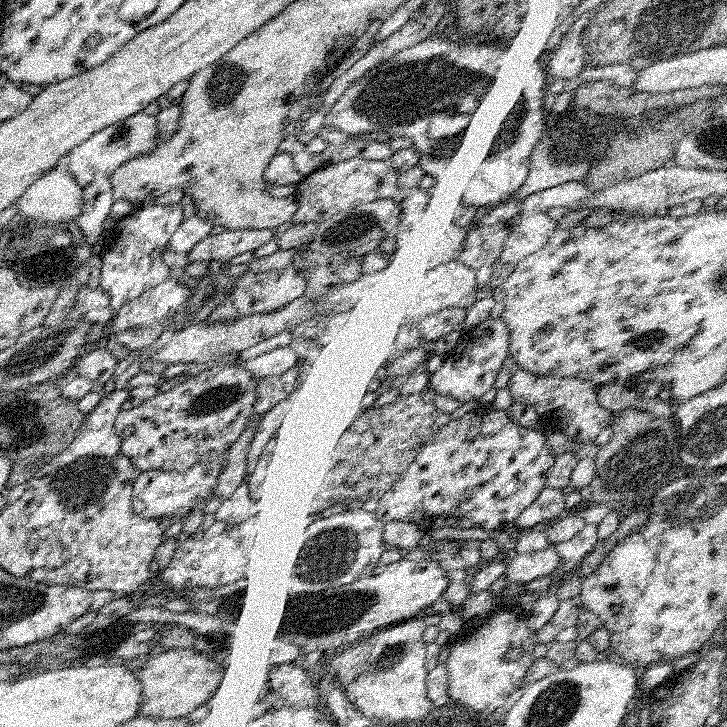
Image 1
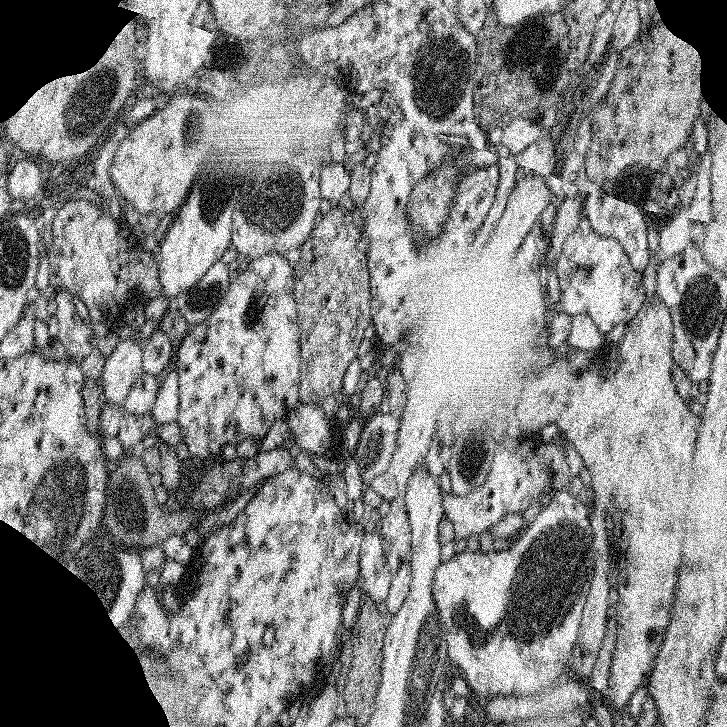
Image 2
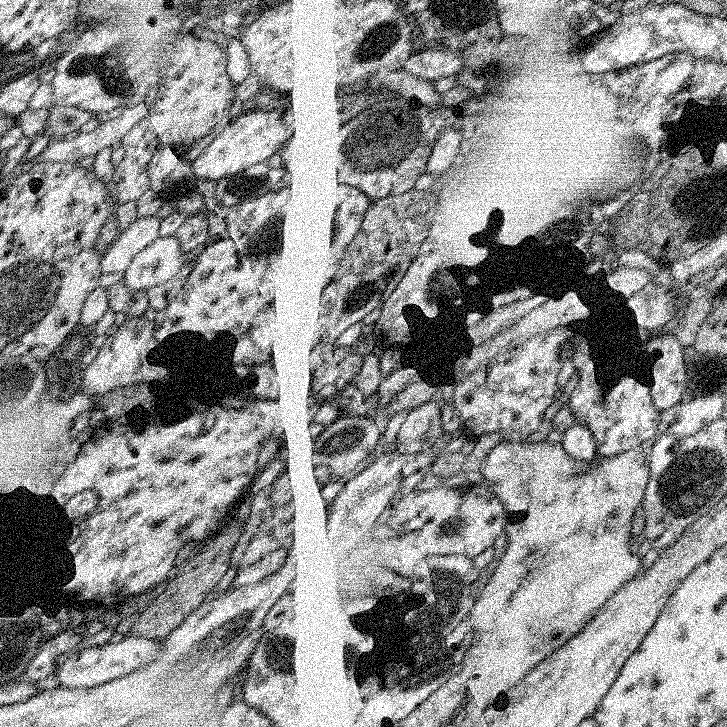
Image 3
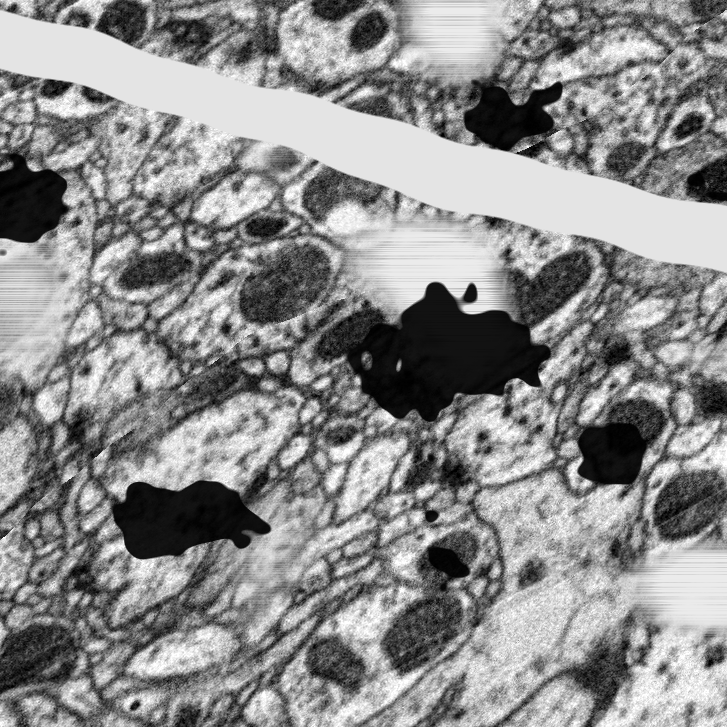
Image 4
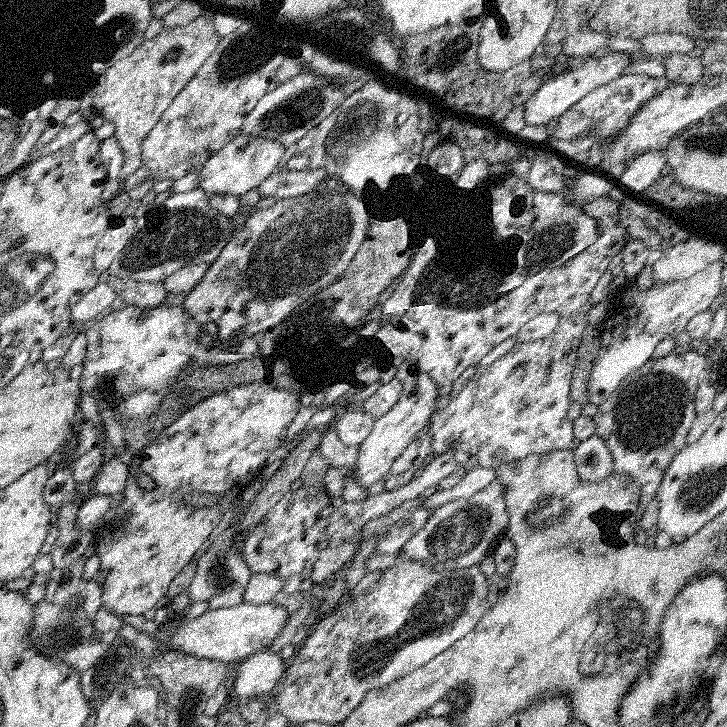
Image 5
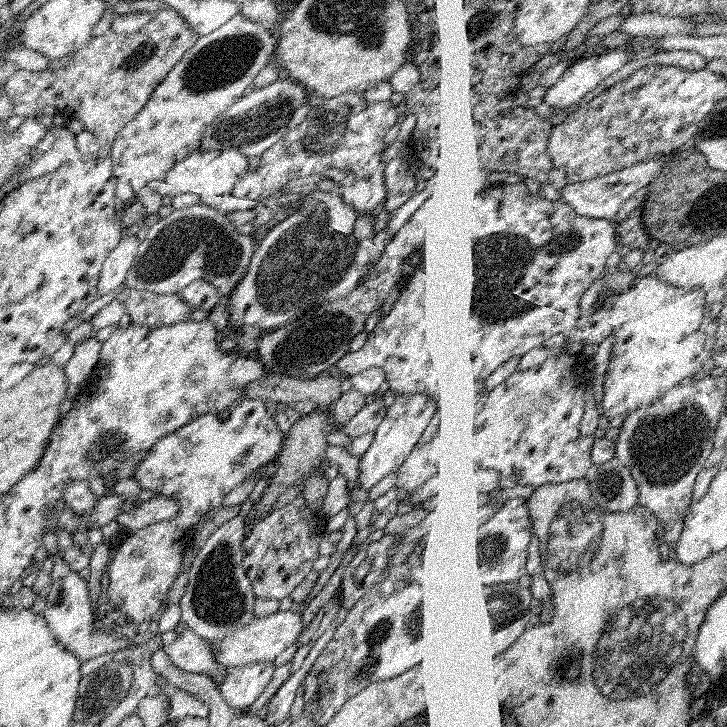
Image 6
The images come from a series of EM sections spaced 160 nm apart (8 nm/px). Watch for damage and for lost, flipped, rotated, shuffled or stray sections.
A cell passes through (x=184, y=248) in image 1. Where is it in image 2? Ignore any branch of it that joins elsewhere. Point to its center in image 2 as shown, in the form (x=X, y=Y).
(x=585, y=335)

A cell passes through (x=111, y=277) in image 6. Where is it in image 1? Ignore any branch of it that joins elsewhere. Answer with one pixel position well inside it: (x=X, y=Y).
(x=521, y=567)

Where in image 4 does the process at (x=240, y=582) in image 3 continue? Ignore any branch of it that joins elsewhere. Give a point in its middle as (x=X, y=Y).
(x=336, y=537)

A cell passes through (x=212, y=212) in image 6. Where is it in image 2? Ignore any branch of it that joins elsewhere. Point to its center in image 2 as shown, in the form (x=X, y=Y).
(x=144, y=392)

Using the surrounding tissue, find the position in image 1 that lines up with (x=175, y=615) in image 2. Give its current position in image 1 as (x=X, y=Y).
(x=695, y=351)

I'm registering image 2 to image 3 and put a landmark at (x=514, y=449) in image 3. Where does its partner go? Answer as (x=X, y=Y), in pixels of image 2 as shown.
(x=546, y=375)

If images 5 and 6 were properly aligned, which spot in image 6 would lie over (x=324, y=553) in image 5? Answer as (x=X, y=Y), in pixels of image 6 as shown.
(x=311, y=567)

